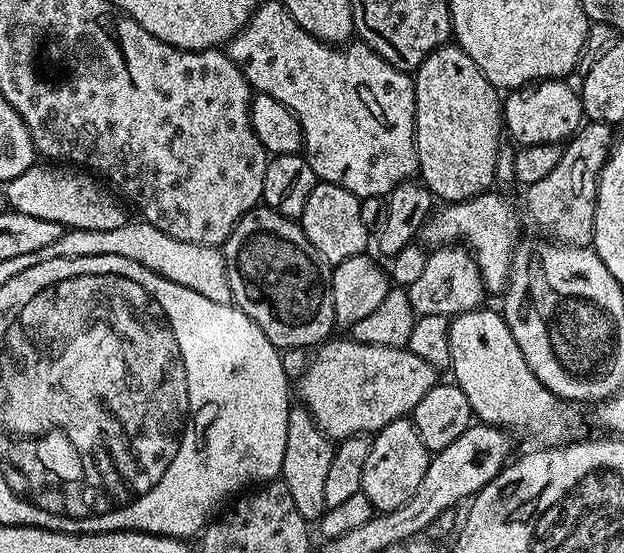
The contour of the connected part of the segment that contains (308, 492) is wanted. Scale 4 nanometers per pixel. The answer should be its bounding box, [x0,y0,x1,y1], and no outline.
[281,407,335,522]

